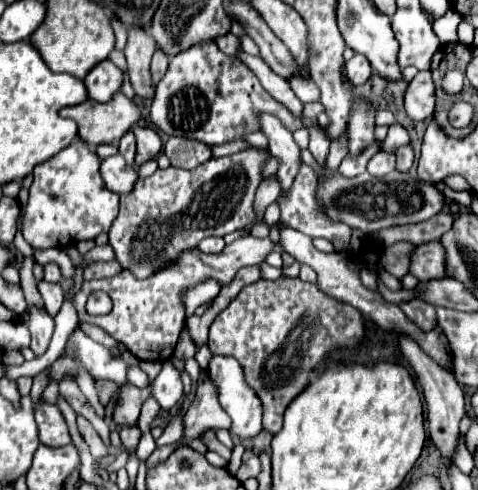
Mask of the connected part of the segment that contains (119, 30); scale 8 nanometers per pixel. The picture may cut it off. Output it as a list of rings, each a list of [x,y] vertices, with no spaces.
[[[111,17],[111,25],[113,25],[113,31],[115,31],[115,37],[117,37],[117,45],[115,49],[123,51],[125,47],[125,41],[127,41],[127,27],[117,19],[117,17]]]

